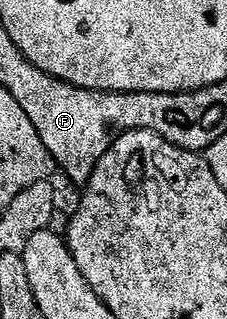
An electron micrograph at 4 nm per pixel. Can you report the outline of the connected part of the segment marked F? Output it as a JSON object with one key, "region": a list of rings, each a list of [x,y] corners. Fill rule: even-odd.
{"region":[[[45,70],[35,72],[35,121],[37,134],[41,136],[45,147],[49,150],[61,169],[61,172],[72,180],[75,186],[83,186],[83,176],[91,176],[93,170],[99,165],[99,160],[115,144],[118,136],[126,132],[136,132],[144,128],[150,132],[156,132],[158,136],[164,136],[170,144],[179,140],[179,98],[177,94],[165,94],[164,92],[94,92],[73,86],[64,80],[53,78],[45,74]]]}

